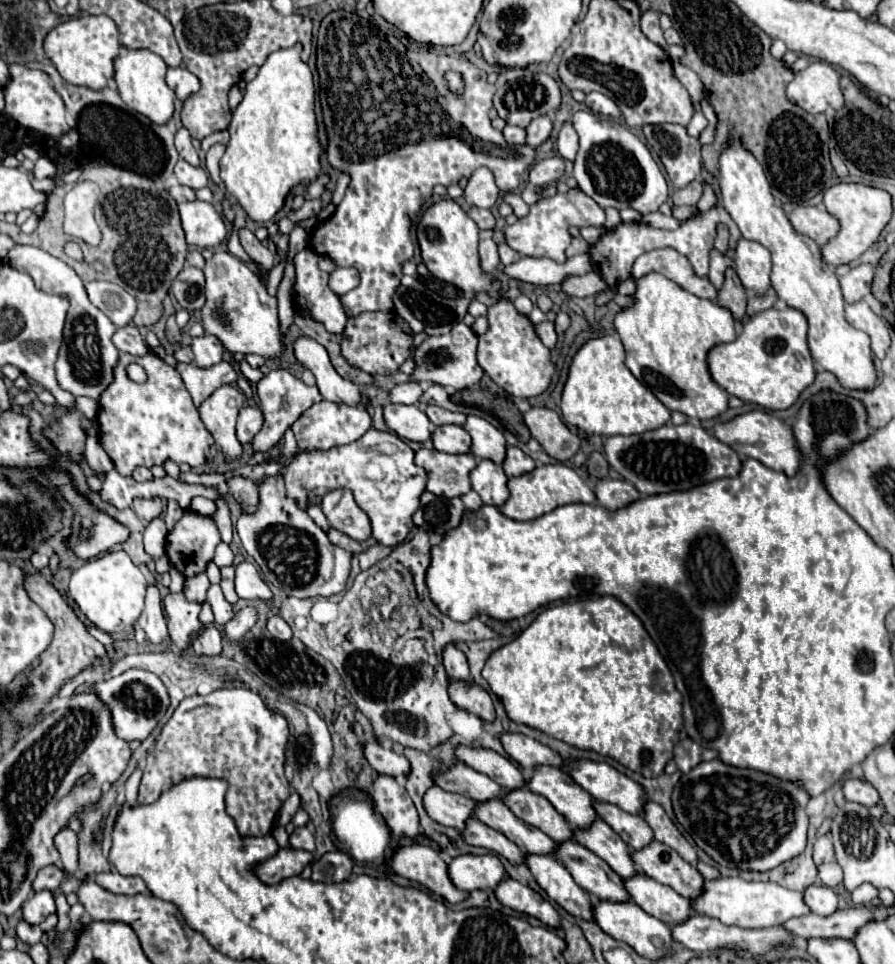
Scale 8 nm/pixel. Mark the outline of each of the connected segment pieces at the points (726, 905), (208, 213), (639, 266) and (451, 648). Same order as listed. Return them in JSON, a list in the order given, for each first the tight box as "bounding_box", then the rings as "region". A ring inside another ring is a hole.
[{"bounding_box":[691,879,811,929],"region":[[[705,879],[705,893],[701,897],[691,897],[691,905],[697,913],[719,919],[723,925],[735,925],[743,929],[765,929],[781,925],[791,917],[807,915],[811,909],[803,903],[803,893],[789,891],[775,883],[755,883],[735,879]]]},{"bounding_box":[179,201,227,249],"region":[[[205,201],[179,203],[179,213],[189,245],[199,249],[211,249],[225,241],[227,237],[225,219],[211,203]]]},{"bounding_box":[633,249,717,299],"region":[[[653,249],[635,259],[633,277],[643,277],[651,271],[669,277],[697,297],[717,299],[715,285],[707,277],[697,277],[697,273],[693,273],[693,265],[689,265],[689,259],[681,257],[681,253],[675,249]]]},{"bounding_box":[443,645,471,681],"region":[[[445,645],[443,665],[445,665],[445,671],[447,671],[449,679],[471,681],[469,665],[467,665],[467,661],[465,661],[465,655],[457,649],[457,645]]]}]

